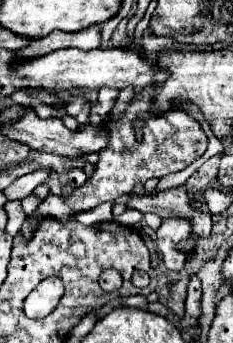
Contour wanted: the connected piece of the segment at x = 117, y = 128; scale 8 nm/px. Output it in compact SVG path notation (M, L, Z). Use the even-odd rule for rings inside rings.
M135 94L131 100L125 116L119 122L107 122L103 124L103 130L109 134L109 148L99 152L99 164L95 166L93 178L85 182L81 188L73 192L73 196L61 198L61 196L47 196L37 210L23 222L21 234L23 238L31 238L35 232L35 226L43 218L55 218L59 222L69 222L79 212L93 210L95 206L107 202L107 200L117 200L125 194L131 194L133 186L137 182L147 182L149 178L163 178L171 172L179 172L187 168L191 162L195 162L203 152L207 150L207 136L201 130L201 126L183 110L171 110L163 116L151 116L149 114L149 98L145 94ZM135 118L143 118L143 140L137 142L133 122Z

